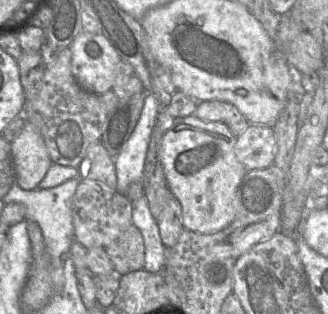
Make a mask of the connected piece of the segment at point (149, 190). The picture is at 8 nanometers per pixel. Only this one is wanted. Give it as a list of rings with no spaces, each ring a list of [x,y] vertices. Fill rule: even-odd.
[[[155,125],[145,159],[142,185],[150,212],[158,222],[162,243],[170,248],[176,244],[184,227],[181,204],[169,188],[160,160],[160,145],[164,133]]]

